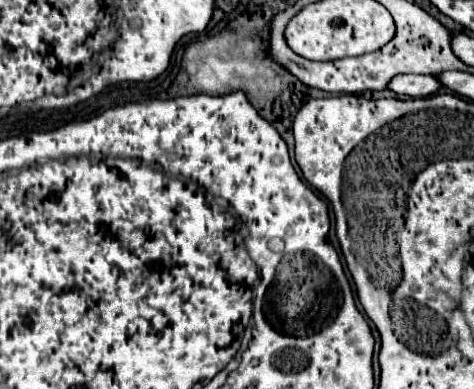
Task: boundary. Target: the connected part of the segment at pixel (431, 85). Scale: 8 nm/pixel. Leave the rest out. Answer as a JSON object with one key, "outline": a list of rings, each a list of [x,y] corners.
{"outline":[[[399,74],[391,78],[387,84],[387,90],[399,94],[399,96],[411,96],[411,98],[423,98],[431,96],[439,90],[439,82],[435,82],[433,76],[417,76],[417,74]]]}

